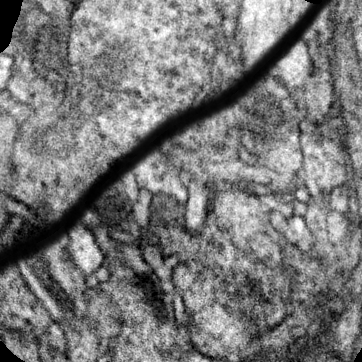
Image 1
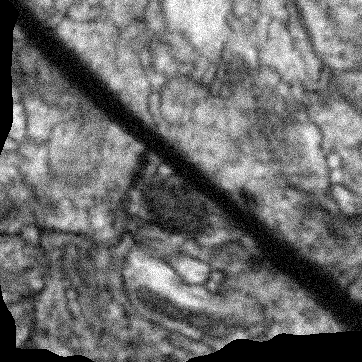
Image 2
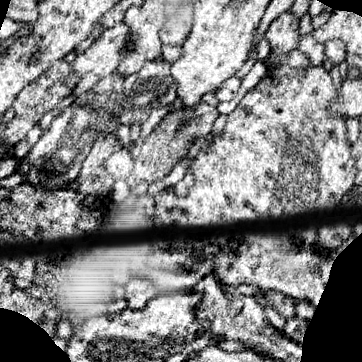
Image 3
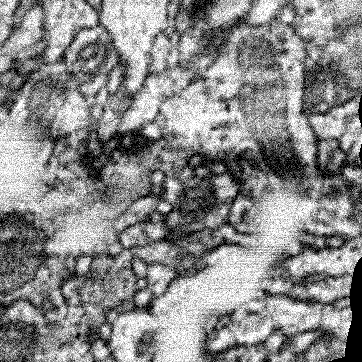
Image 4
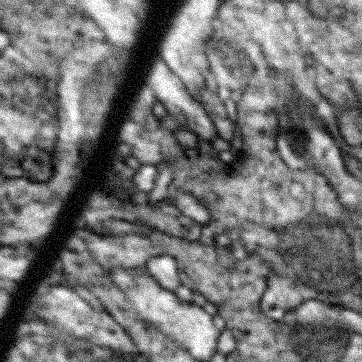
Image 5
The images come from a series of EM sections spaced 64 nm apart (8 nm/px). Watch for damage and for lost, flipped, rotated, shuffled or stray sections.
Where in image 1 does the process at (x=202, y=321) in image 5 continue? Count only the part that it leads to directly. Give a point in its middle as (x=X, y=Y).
(x=59, y=287)

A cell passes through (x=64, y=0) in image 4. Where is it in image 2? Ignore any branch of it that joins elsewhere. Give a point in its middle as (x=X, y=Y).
(x=274, y=5)

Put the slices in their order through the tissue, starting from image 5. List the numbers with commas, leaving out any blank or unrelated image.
5, 4, 3, 2, 1

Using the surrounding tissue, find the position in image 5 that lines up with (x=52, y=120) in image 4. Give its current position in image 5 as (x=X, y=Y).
(x=275, y=116)

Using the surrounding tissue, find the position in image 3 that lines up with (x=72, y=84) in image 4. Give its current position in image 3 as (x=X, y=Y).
(x=120, y=116)

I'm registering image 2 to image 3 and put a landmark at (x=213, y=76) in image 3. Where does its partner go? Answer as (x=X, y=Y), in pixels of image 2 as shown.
(x=188, y=39)

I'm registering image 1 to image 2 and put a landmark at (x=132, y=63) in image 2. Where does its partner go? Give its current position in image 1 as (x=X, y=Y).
(x=197, y=50)

